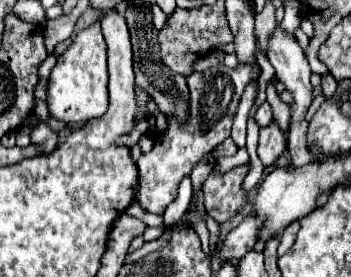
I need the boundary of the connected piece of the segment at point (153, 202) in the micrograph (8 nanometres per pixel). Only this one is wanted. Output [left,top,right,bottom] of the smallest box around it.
[137,65,255,215]

